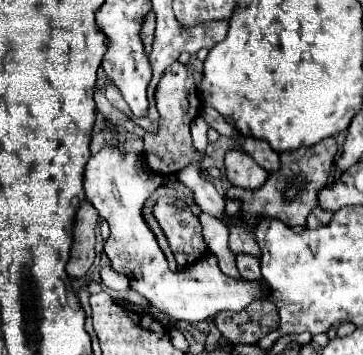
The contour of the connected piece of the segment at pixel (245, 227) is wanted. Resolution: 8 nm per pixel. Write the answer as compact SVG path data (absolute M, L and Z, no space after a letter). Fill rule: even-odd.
M333 137L323 139L317 145L303 147L297 151L287 151L281 155L281 169L277 173L271 173L267 183L261 189L241 189L241 187L229 187L227 189L227 199L237 199L241 201L241 213L235 221L227 223L229 229L229 249L233 253L249 253L259 257L259 247L255 243L255 223L263 217L279 219L283 223L293 223L293 225L305 225L307 215L311 209L317 205L317 193L327 185L331 165L337 155L337 141ZM279 179L285 181L285 185L279 185Z

